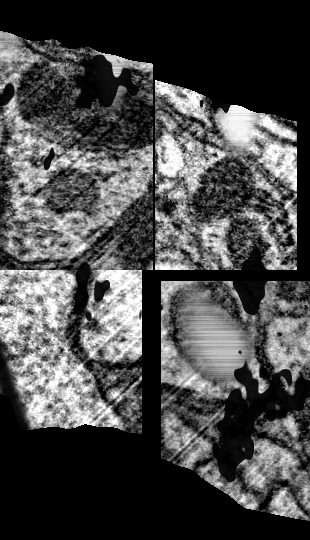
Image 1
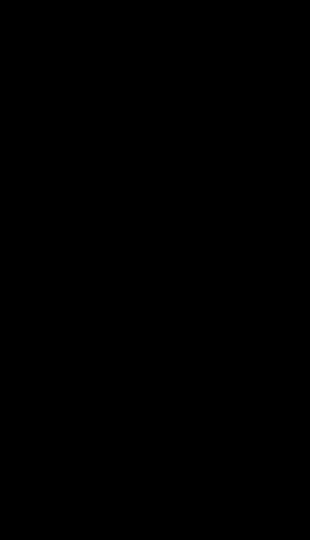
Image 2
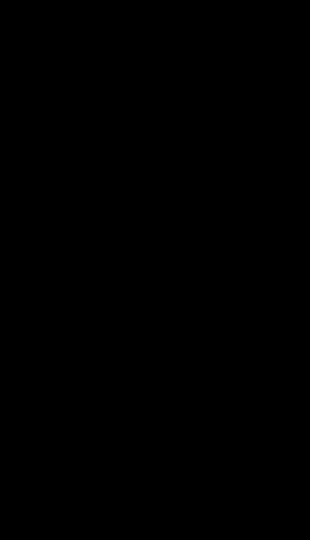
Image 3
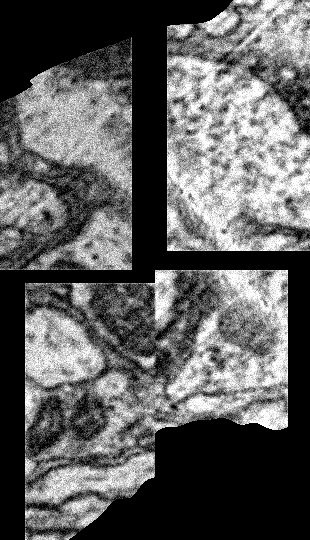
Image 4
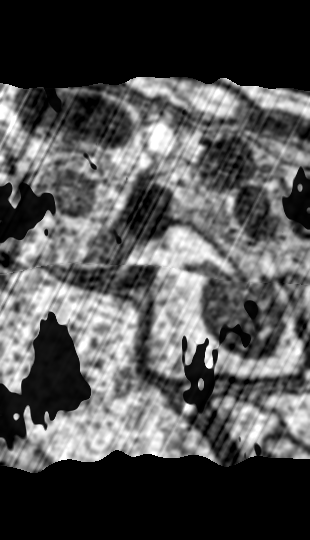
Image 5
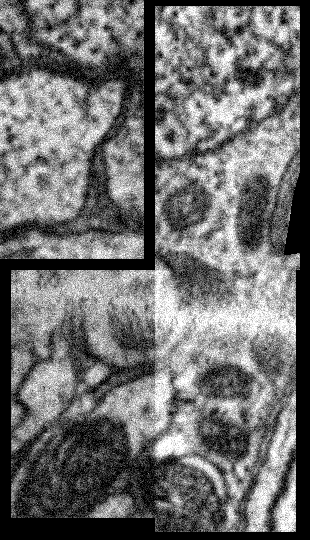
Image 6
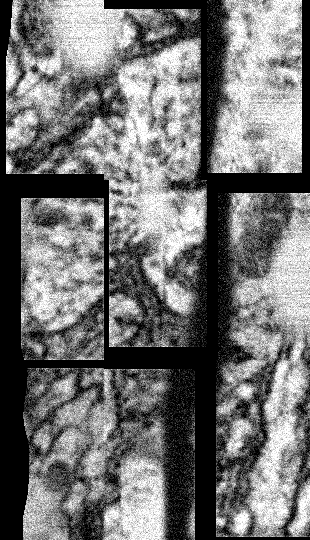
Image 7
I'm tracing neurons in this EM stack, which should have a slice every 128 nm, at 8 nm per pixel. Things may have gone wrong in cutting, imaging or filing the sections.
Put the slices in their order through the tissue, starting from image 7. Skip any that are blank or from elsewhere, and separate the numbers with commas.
7, 4, 6, 5, 1

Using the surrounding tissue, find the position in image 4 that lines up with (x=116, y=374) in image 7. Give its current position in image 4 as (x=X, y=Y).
(x=30, y=257)

